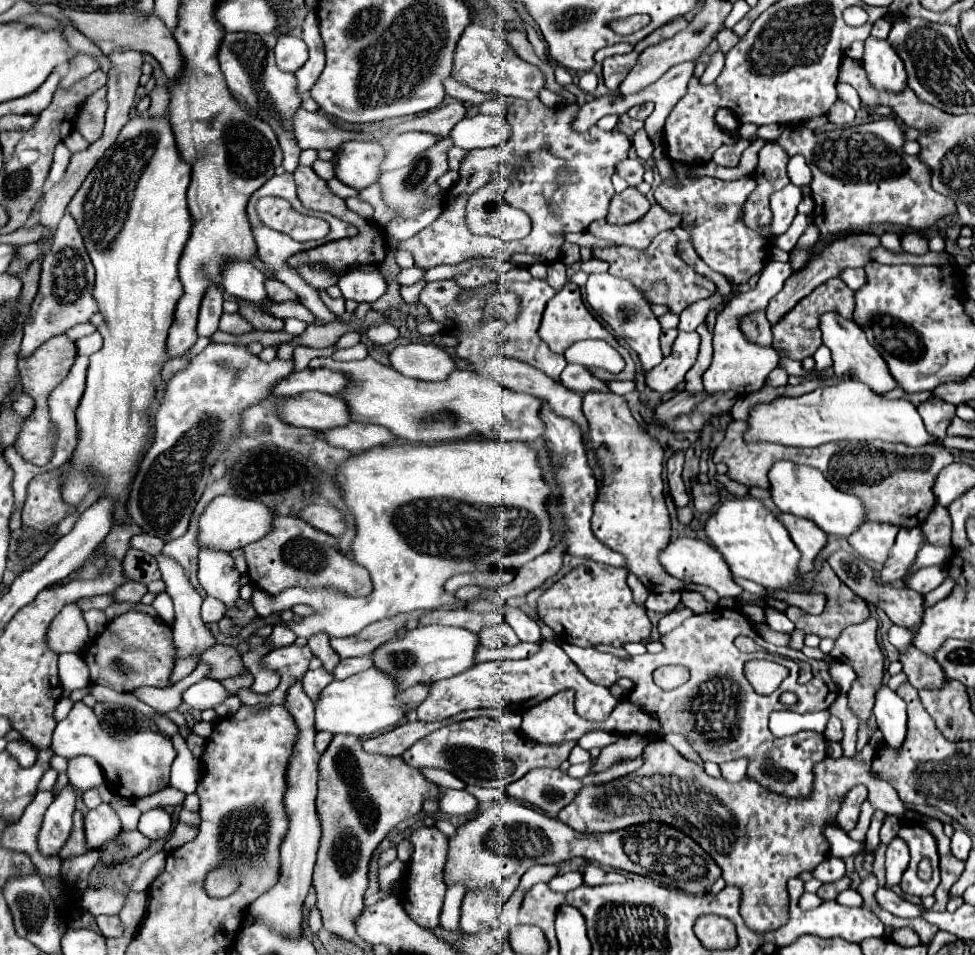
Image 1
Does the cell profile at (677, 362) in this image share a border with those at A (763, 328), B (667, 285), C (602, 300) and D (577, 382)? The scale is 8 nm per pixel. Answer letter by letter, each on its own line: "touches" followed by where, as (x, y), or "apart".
A: apart
B: apart
C: touches (656, 365)
D: apart

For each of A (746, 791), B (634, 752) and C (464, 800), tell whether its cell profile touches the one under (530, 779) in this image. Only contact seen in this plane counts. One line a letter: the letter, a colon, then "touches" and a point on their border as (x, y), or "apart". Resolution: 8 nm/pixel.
A: touches (599, 783)
B: touches (615, 764)
C: apart

